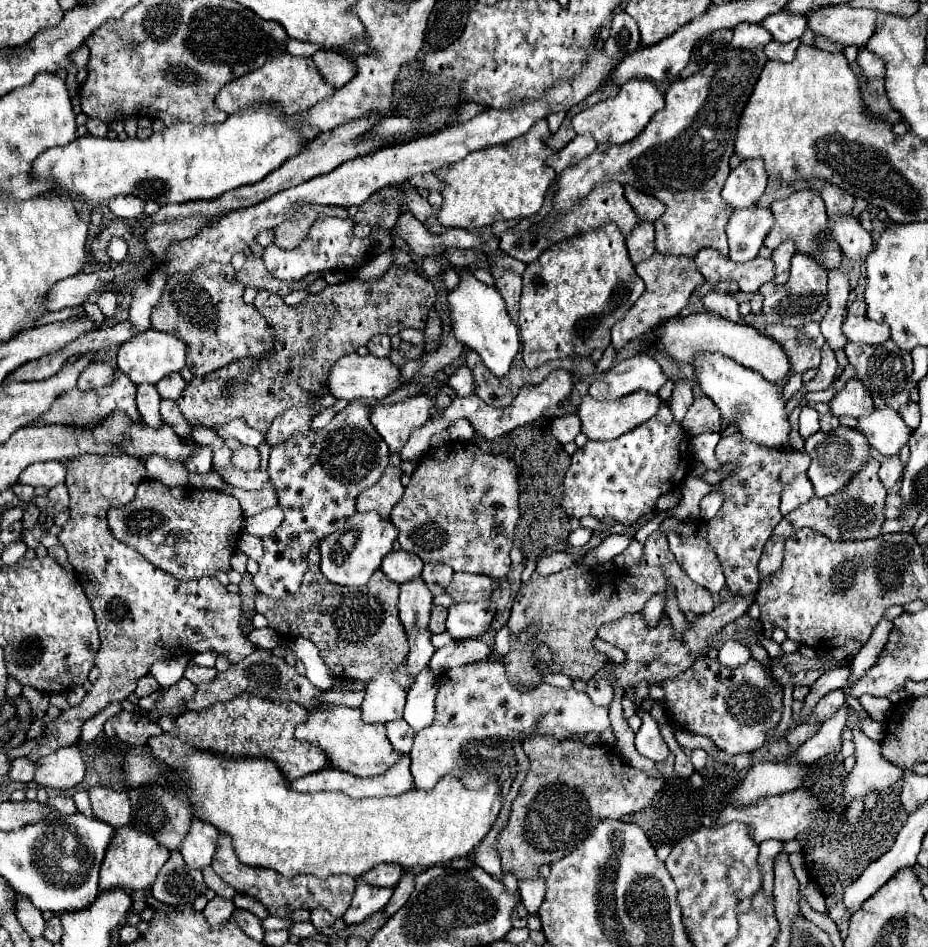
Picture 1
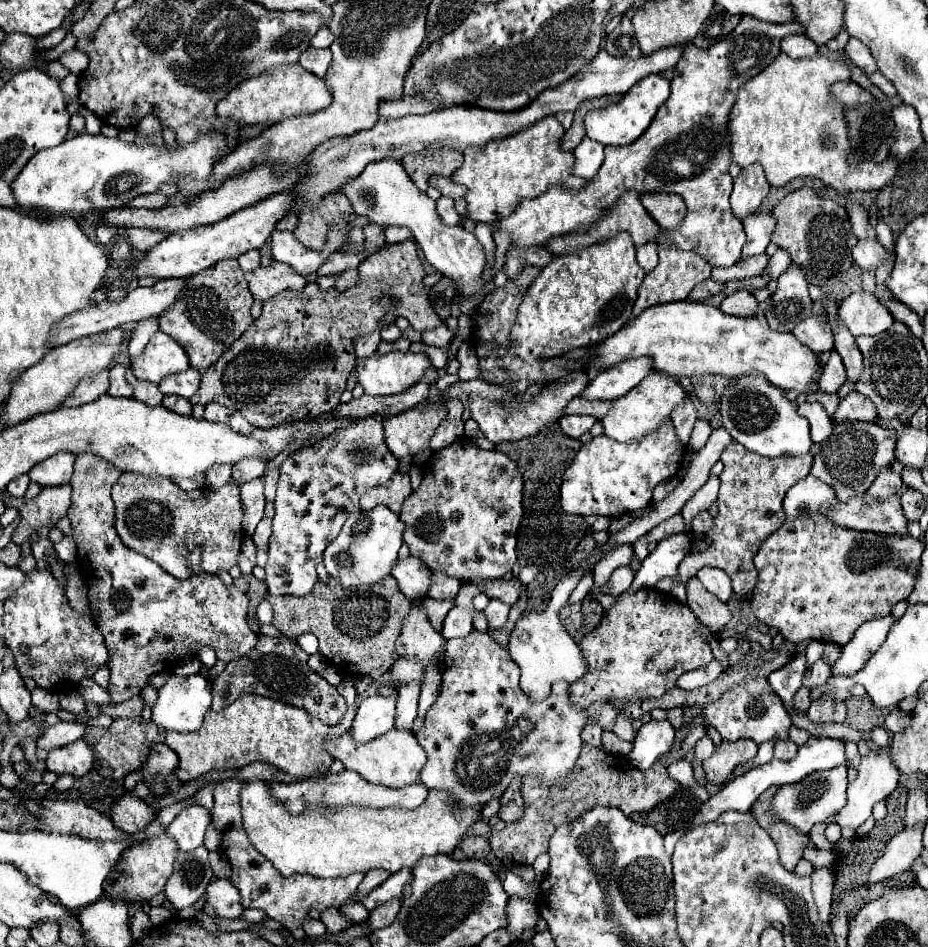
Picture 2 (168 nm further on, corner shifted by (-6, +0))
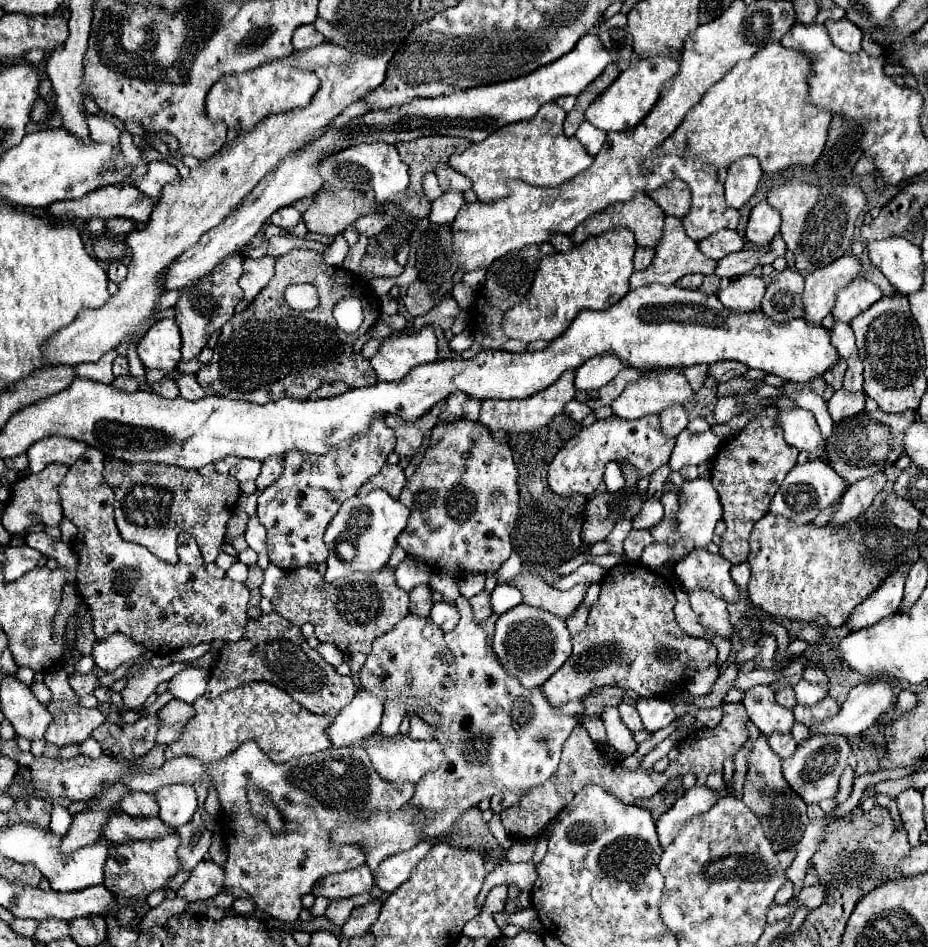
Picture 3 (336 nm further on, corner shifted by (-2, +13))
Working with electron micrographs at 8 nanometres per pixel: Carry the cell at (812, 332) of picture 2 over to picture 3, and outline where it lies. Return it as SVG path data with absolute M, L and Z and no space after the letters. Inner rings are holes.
M841 256L833 264L807 274L803 292L805 320L809 324L821 324L821 320L833 310L837 292L859 278L861 268L857 256Z

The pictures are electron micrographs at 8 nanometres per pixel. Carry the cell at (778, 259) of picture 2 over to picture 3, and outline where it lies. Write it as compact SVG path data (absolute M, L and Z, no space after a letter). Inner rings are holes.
M741 250L741 252L731 252L725 254L715 268L715 276L719 278L735 278L741 274L749 274L757 264L759 264L761 250Z

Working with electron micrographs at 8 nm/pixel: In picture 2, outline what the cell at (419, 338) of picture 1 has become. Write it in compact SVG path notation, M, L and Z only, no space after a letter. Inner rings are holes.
M437 325L435 329L429 329L429 331L425 331L423 333L423 343L425 345L433 345L433 347L443 347L443 349L447 349L449 347L449 343L451 343L451 339L453 339L453 333L447 329L447 325Z

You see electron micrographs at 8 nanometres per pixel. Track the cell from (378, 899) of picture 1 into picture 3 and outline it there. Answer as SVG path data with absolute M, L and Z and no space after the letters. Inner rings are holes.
M423 840L423 842L419 842L415 848L411 848L407 852L399 852L399 854L393 854L393 856L385 858L379 864L379 870L375 872L375 884L383 892L393 892L403 882L409 880L413 868L417 866L419 860L423 860L427 856L429 850L431 850L431 844Z

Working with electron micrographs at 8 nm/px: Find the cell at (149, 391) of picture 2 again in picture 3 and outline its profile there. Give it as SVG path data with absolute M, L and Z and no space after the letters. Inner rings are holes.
M131 374L117 376L117 378L113 378L111 386L117 390L123 390L123 392L133 392L133 390L137 390L137 380Z

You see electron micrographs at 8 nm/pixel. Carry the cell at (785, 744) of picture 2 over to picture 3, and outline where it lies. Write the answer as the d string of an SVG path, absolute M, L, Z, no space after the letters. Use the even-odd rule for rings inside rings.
M773 734L773 736L769 736L769 746L781 756L781 758L789 758L789 756L793 756L795 754L795 750L797 750L797 742L795 742L795 738L791 736L791 734Z

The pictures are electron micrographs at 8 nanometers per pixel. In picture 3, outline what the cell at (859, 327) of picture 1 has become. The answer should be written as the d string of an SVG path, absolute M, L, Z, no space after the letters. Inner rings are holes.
M857 278L853 284L845 286L837 294L837 304L835 304L831 314L835 316L835 320L849 324L855 316L865 312L881 296L883 296L883 292L881 292L879 286L875 286L873 282L869 282L865 278Z

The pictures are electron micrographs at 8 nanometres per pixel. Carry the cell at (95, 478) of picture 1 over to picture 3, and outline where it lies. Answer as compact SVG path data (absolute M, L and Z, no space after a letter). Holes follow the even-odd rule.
M87 448L85 456L77 460L65 480L59 486L63 514L79 528L77 536L71 542L73 552L77 554L77 590L83 602L87 604L93 616L93 632L97 640L111 636L113 632L123 632L133 640L145 644L151 652L167 656L177 652L183 646L195 646L211 640L235 642L243 636L247 624L247 600L249 590L245 584L235 582L231 578L211 578L205 570L205 562L201 560L199 548L189 534L179 536L179 562L167 564L153 556L145 546L125 542L119 536L113 518L113 502L115 494L103 480L105 456L97 448Z

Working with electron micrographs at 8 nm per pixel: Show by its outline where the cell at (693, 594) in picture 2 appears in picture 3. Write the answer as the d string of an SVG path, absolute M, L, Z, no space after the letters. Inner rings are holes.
M689 592L691 608L699 616L699 624L707 628L713 634L719 634L723 638L731 638L733 626L729 624L729 612L727 602L721 598L715 598L711 592Z

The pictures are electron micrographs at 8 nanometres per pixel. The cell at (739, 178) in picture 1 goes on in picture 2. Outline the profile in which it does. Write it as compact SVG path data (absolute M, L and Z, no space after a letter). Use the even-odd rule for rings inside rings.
M759 163L741 169L739 177L733 181L733 193L731 193L733 215L743 219L755 213L767 193L769 193L769 183Z

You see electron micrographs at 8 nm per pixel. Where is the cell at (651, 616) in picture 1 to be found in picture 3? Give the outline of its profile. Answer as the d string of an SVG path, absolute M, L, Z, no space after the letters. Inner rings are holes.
M767 408L761 416L751 420L741 432L725 440L711 462L711 482L719 492L723 504L723 520L727 524L721 536L721 556L731 564L745 562L749 556L749 534L755 522L767 514L769 502L785 480L787 472L797 464L799 450L789 446L783 430L777 424L777 408Z

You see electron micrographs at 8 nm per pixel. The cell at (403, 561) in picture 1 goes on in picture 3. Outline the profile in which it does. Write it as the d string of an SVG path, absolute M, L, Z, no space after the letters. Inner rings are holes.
M405 558L395 570L395 578L397 578L397 584L405 592L409 592L411 588L415 588L419 584L427 584L429 578L431 578L431 570L427 568L425 562L417 562L413 558Z

